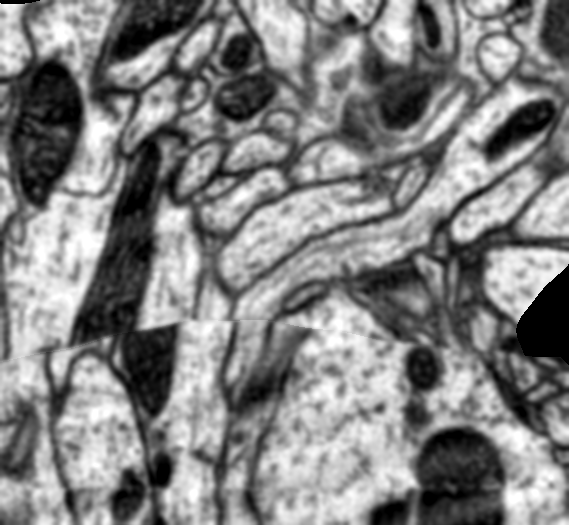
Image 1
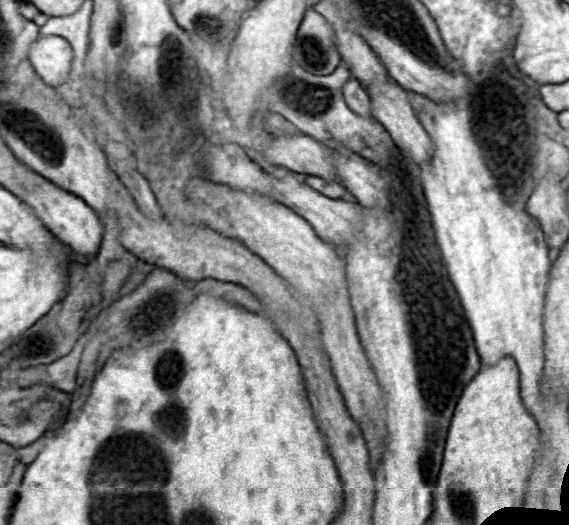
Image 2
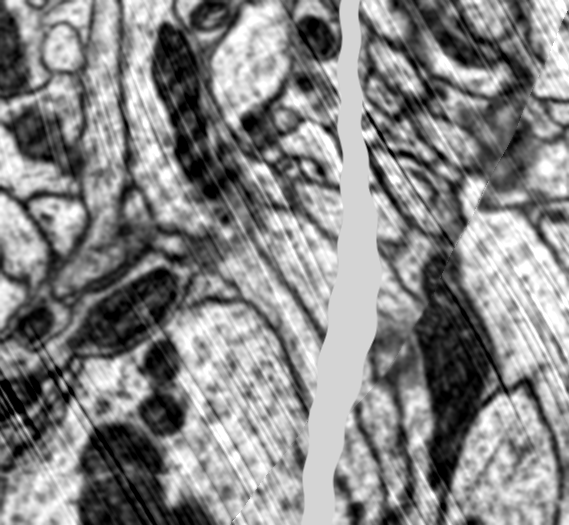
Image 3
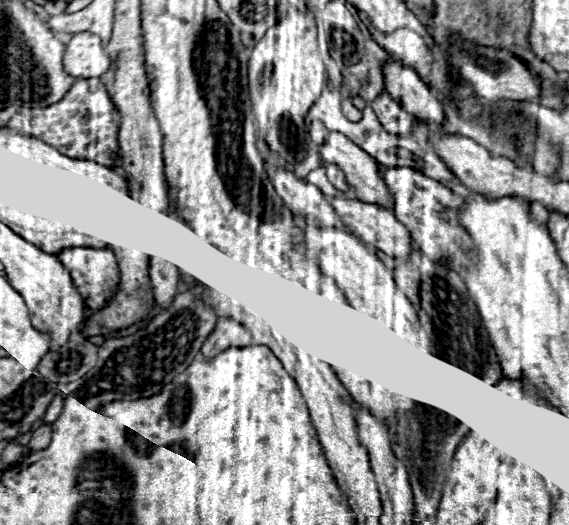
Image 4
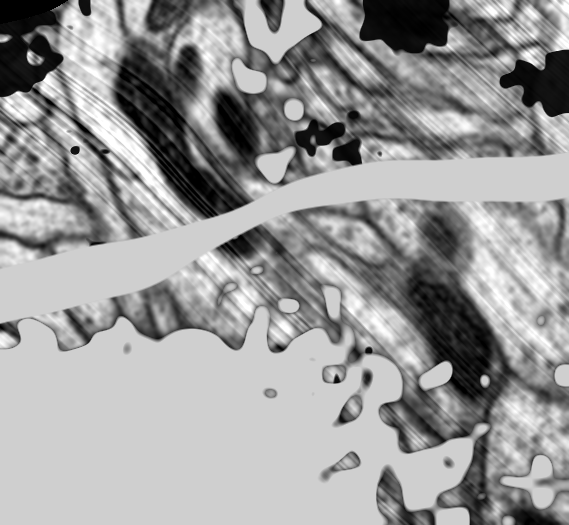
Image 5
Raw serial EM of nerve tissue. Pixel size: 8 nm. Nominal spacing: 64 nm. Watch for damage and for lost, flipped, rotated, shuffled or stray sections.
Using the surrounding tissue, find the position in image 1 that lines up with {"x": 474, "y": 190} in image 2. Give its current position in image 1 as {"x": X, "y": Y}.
{"x": 73, "y": 190}

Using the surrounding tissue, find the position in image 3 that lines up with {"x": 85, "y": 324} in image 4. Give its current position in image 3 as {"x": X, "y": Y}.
{"x": 56, "y": 278}

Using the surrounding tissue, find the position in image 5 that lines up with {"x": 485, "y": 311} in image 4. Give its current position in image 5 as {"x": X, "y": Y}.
{"x": 478, "y": 299}

